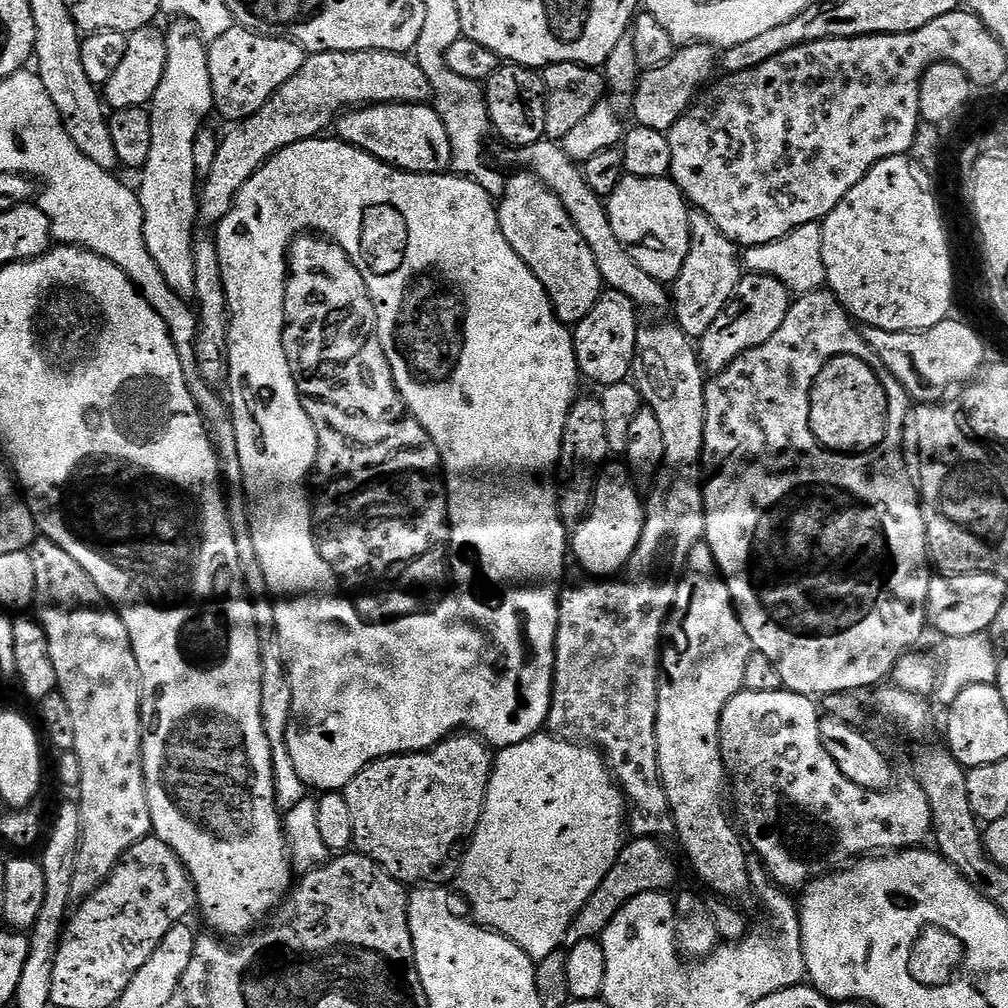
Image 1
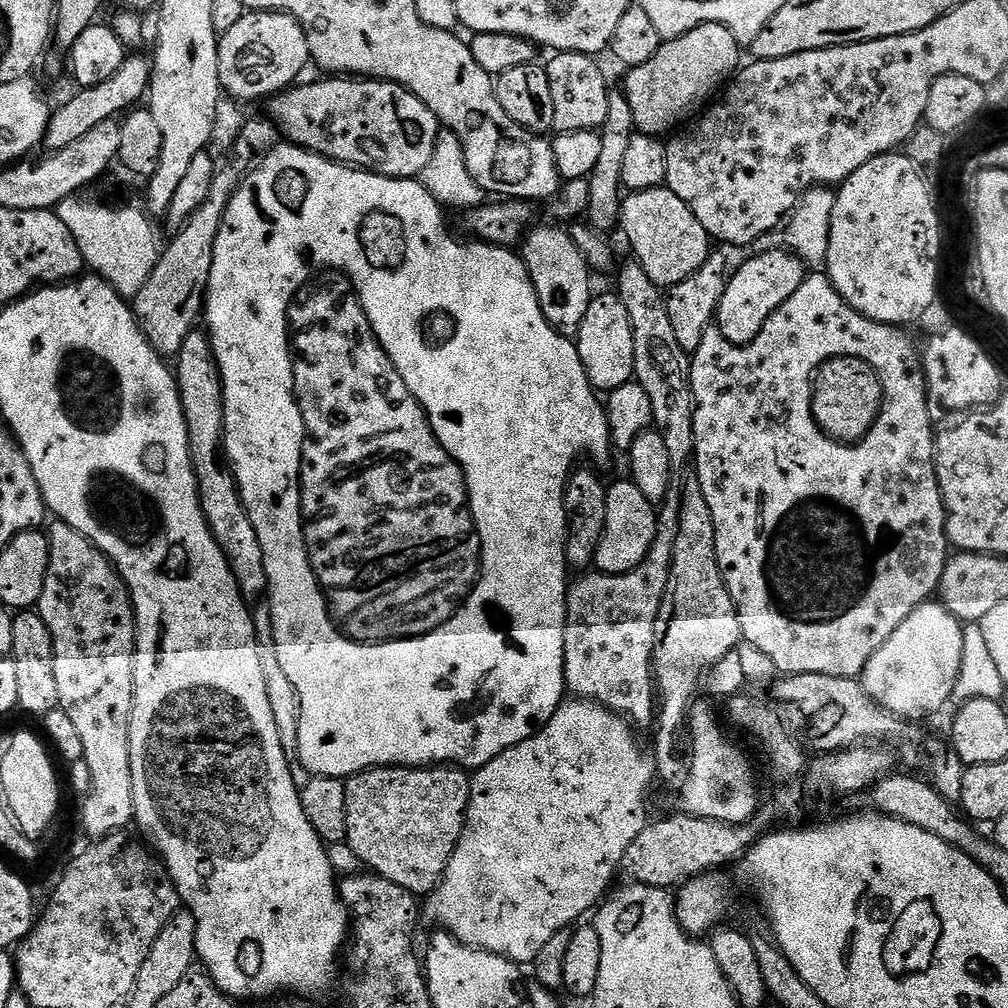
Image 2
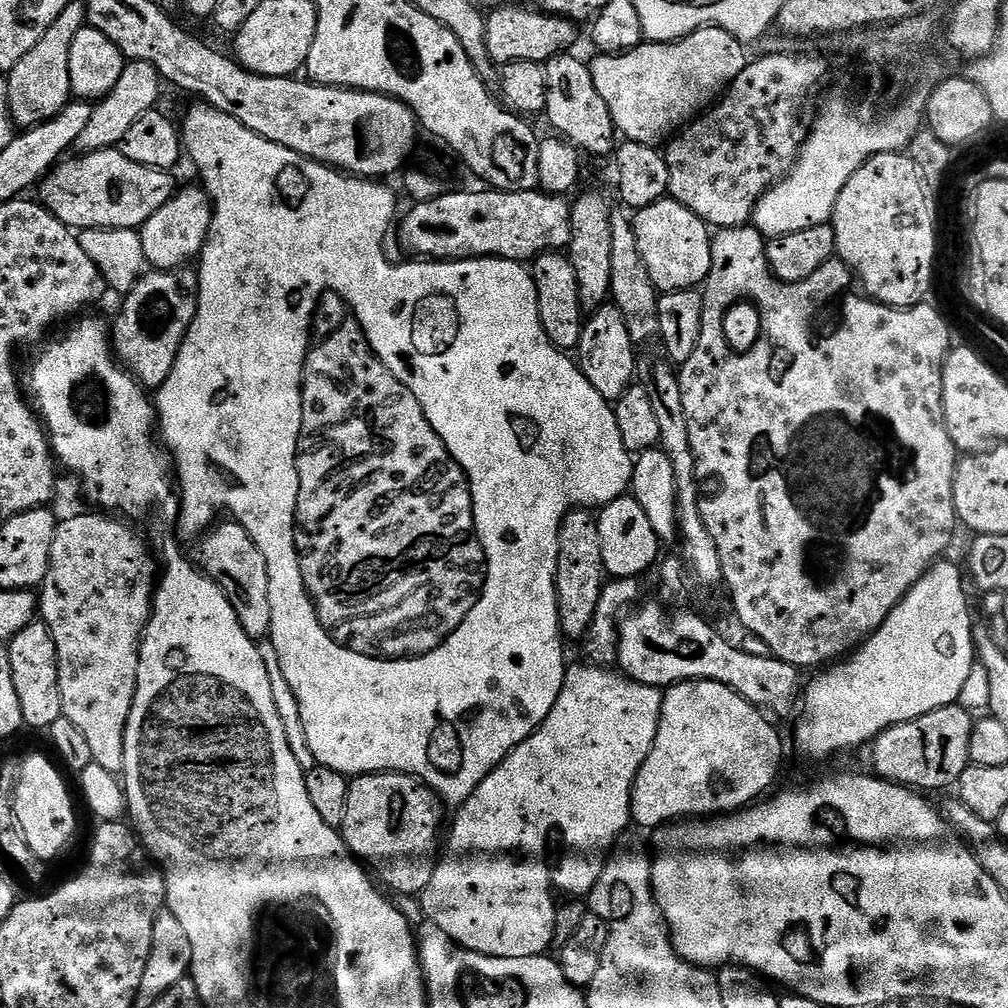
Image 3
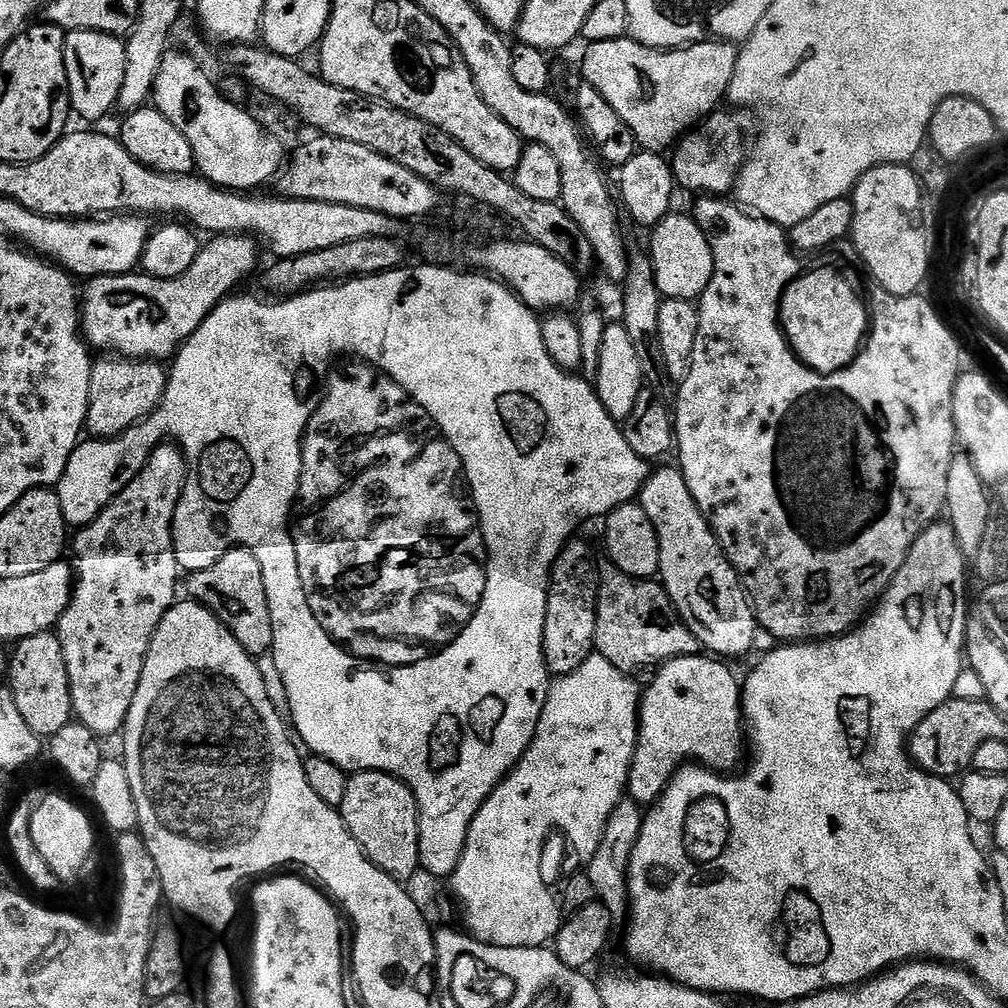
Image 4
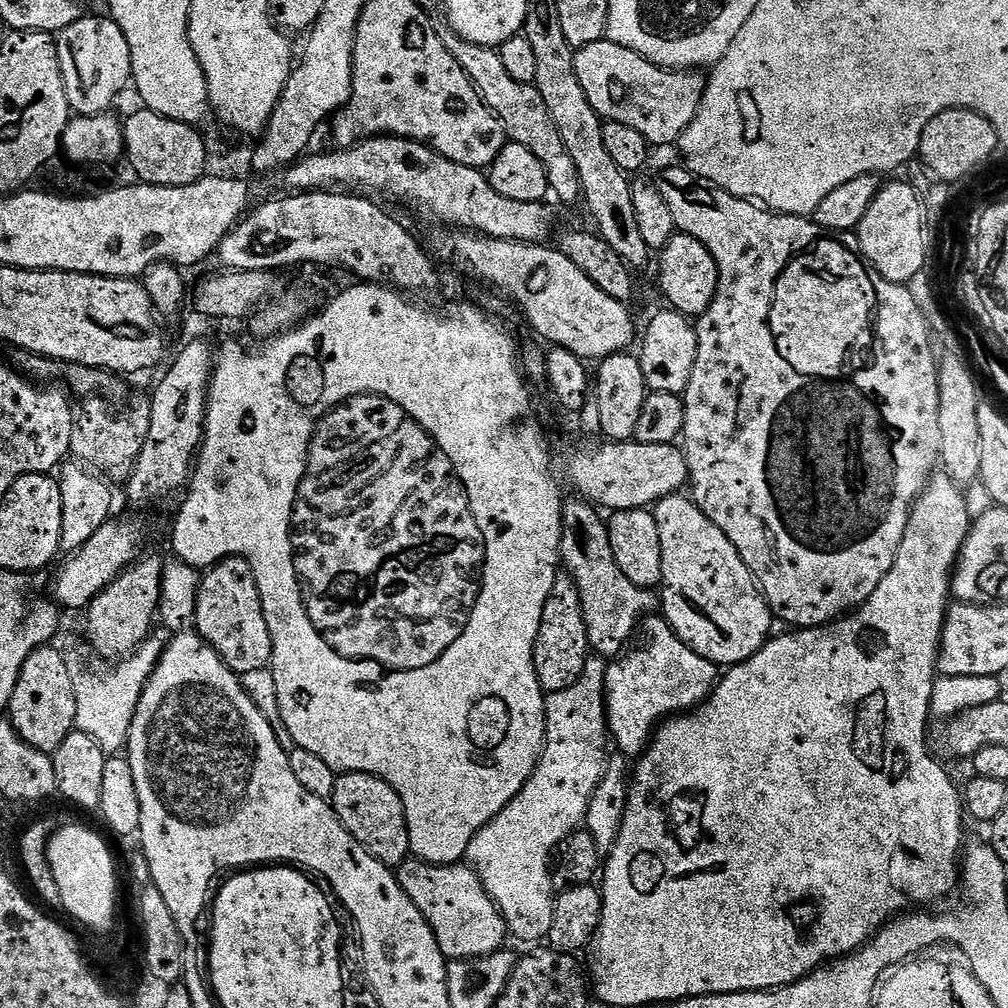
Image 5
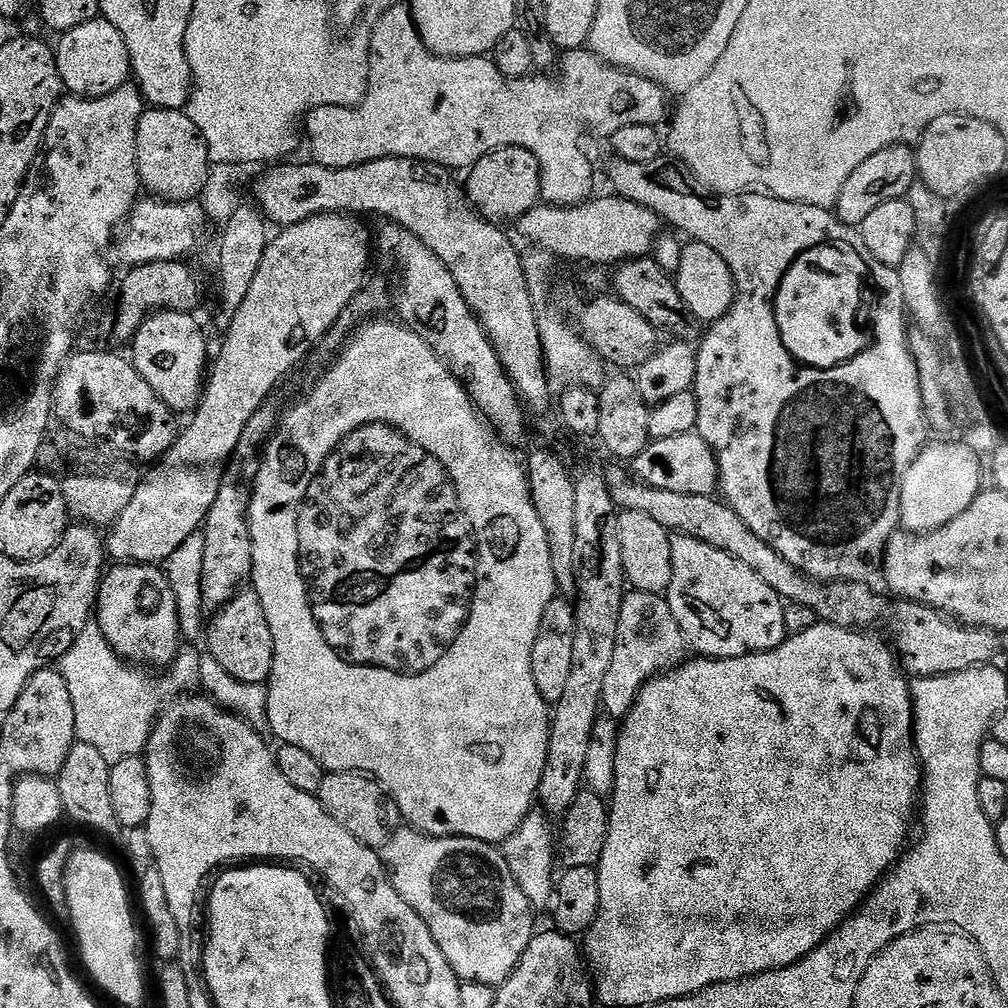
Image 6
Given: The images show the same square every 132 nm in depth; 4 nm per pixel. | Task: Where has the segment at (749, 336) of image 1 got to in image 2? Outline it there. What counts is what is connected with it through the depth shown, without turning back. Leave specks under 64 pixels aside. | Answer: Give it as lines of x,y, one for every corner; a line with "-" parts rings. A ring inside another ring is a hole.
771,246
765,249
729,275
722,302
716,308
715,323
731,344
748,344
758,338
762,326
772,319
774,310
778,310
805,280
806,265
795,251

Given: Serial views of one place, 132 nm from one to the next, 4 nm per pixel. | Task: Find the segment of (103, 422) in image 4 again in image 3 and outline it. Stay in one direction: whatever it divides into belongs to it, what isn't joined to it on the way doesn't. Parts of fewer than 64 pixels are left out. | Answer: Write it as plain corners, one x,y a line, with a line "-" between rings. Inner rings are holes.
185,266
177,268
171,272
157,272
155,270
148,270
141,275
140,279
136,281
136,285
130,289
129,292
123,297
124,305
120,308
120,313
116,316
116,321
111,321
110,324
110,343
112,345
112,351
117,360
120,361
123,367
127,368
129,372
135,376
139,384
143,384
145,389
148,390
159,390
161,386
166,382
166,378
170,378
170,374
174,370
174,362
178,358
178,350
182,346
184,336
188,332
188,328
194,322
196,317
196,301
198,299
198,272
195,267

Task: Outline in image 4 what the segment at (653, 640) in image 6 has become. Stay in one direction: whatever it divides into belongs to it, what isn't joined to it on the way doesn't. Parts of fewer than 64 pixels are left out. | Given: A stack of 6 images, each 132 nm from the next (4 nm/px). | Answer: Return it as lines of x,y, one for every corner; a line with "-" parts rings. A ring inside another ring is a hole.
701,654
666,660
655,669
656,677
640,697
640,733
626,789
634,803
655,804
676,771
689,762
721,774
741,767
746,756
742,684
724,664
723,659

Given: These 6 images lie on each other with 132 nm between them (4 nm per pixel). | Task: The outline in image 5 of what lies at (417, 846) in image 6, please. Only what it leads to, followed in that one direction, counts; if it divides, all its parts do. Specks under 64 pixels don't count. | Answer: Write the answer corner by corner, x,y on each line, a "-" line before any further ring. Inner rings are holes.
409,858
395,869
396,880
418,906
418,910
432,927
434,938
449,961
463,962
505,947
506,925
499,908
486,891
479,874
467,863
427,864
424,860

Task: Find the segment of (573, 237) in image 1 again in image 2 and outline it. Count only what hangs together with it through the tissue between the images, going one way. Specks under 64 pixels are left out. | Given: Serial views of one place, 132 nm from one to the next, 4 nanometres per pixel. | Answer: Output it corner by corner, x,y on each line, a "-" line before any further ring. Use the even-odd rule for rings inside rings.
533,227
523,237
522,249
524,248
524,252
522,251
522,259
530,278
534,282
534,290
538,294
538,302
542,306
542,314
546,318
546,322
550,322
550,326
554,326
554,330
558,330
564,336
572,338
575,337
576,331
580,329
582,318
586,318
586,310
590,310
590,302
594,295
594,289
592,289
594,273
588,267
582,250
578,250
578,246
571,235
560,229
563,227
552,227
556,228
534,229
535,227

